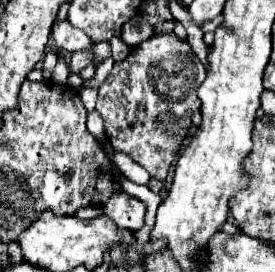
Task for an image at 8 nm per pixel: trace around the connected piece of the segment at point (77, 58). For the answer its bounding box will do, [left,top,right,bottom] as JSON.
[70,48,92,72]

